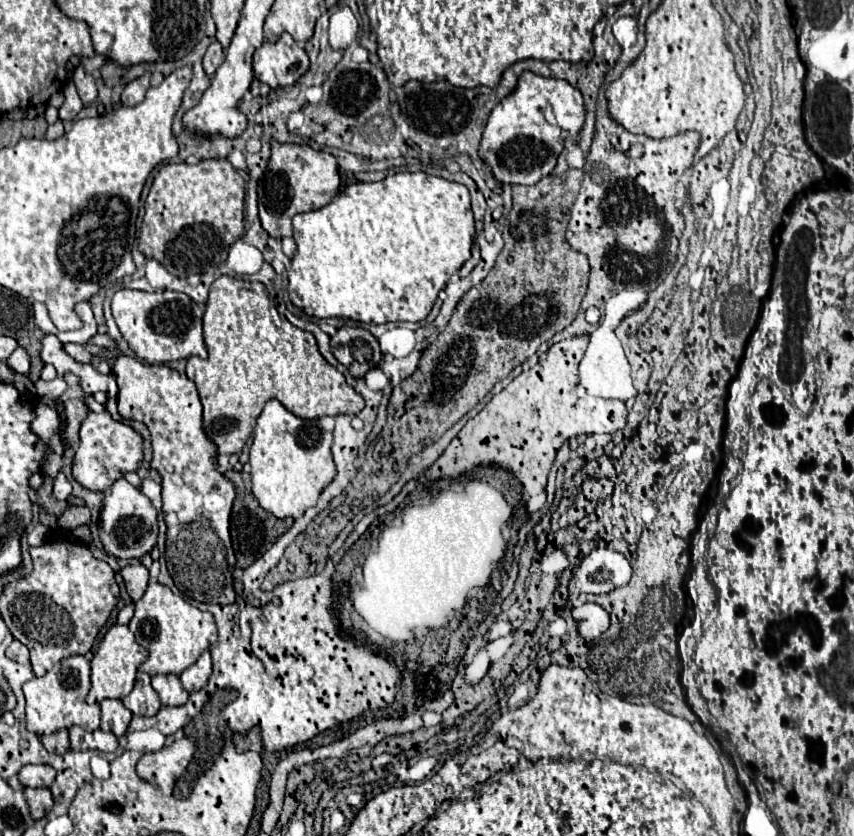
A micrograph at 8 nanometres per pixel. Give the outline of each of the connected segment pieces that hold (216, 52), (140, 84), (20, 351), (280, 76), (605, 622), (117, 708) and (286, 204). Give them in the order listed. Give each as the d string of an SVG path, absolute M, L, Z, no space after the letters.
M212 42L204 54L204 70L208 76L214 76L216 68L224 62L224 50L220 46L220 42Z
M146 72L138 80L126 84L126 88L122 92L122 98L120 98L122 106L136 106L140 100L144 100L144 94L146 94L148 88L150 88L150 74Z
M16 348L16 350L12 352L12 356L8 358L8 366L10 366L14 372L28 374L28 370L30 370L30 356L26 354L24 348Z
M286 32L278 42L264 42L254 52L254 78L270 88L292 86L308 66L308 54Z
M586 602L572 610L572 618L578 622L578 632L586 642L597 642L600 634L610 626L610 616L602 606Z
M102 700L102 730L112 732L114 736L124 736L132 718L132 712L120 700Z
M272 140L272 156L268 168L258 182L258 208L262 228L272 238L292 236L292 218L300 212L312 212L326 206L340 188L338 164L332 154L312 150L310 146L278 144Z

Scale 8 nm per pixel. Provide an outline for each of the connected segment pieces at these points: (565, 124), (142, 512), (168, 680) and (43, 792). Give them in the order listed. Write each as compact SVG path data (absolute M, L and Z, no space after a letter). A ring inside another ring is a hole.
M526 70L518 88L506 96L490 114L480 142L480 158L490 166L494 178L500 184L536 184L548 176L564 148L562 132L568 132L572 138L580 134L586 118L586 106L582 92L562 78L546 78ZM552 104L558 124L552 126L544 118L546 106Z
M124 478L116 480L106 492L104 492L104 506L102 506L102 528L100 538L106 548L116 558L142 558L146 552L150 552L158 538L158 520L156 510L152 502L132 484L128 484Z
M158 674L152 678L152 688L158 698L166 706L182 706L188 702L188 692L184 692L178 676L174 674Z
M24 788L26 802L30 806L30 814L34 820L44 818L52 810L52 794L48 788Z

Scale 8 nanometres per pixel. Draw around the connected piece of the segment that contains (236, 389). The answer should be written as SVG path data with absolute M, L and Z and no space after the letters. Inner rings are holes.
M220 276L214 280L204 312L204 342L208 358L188 358L186 376L198 388L204 408L204 432L214 442L218 454L240 454L268 400L280 400L288 412L308 420L336 414L358 414L364 408L364 398L348 388L346 378L322 358L314 336L278 316L278 310L260 282L244 282L232 276Z

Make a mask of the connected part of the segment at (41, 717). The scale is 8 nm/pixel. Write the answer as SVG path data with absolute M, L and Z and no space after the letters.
M70 656L60 660L60 664L54 664L52 670L48 670L40 678L32 678L24 684L24 696L26 696L26 728L28 732L34 732L36 736L48 736L62 728L80 726L88 732L94 732L100 726L100 706L98 704L86 704L86 694L90 692L90 662L84 656Z

